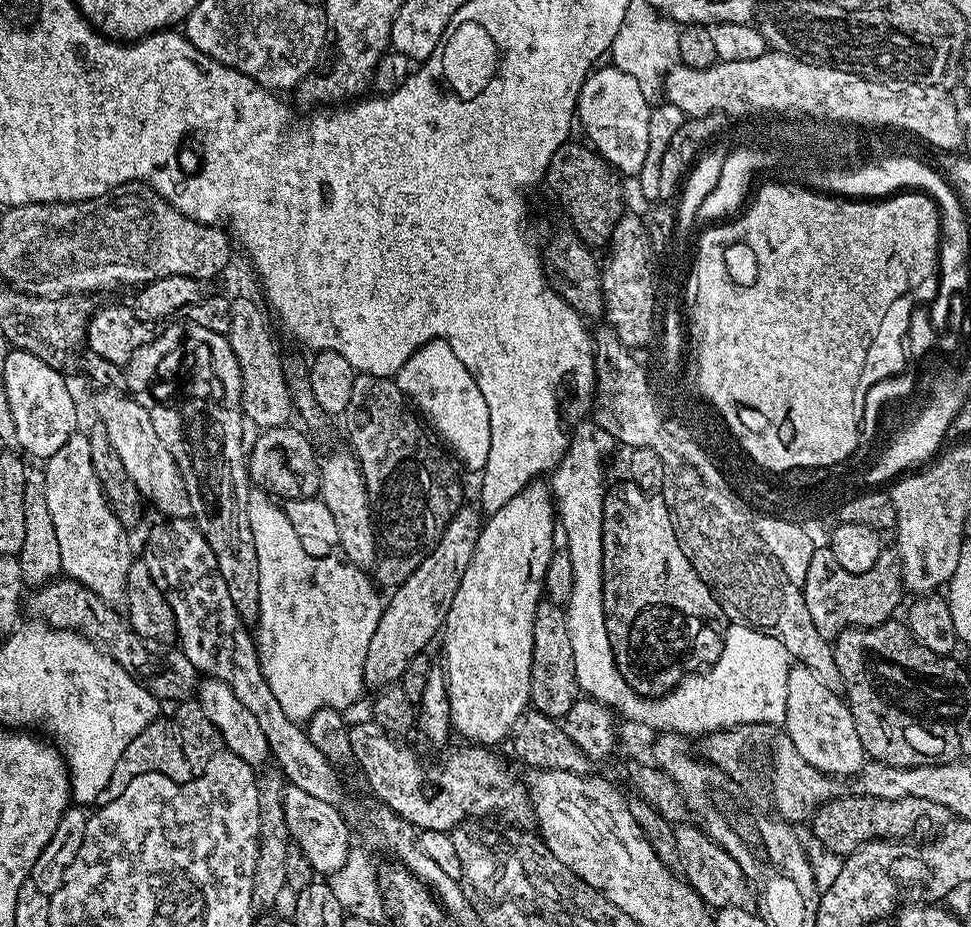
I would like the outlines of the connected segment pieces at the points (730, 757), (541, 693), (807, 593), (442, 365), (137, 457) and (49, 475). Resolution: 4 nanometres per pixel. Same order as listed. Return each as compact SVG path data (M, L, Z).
M744 723L709 733L703 740L703 757L739 786L749 805L784 822L805 823L821 805L839 795L837 781L810 766L779 725Z
M541 599L534 610L534 650L530 666L530 704L535 711L562 718L581 695L574 674L574 646L570 646L568 613L559 604Z
M813 547L810 566L802 582L806 610L809 611L813 626L828 641L835 641L841 632L848 628L877 628L893 619L896 607L900 604L900 592L905 591L900 578L900 562L892 550L881 551L878 562L862 574L847 572L841 568L834 570L831 547Z
M434 338L423 344L410 358L406 358L394 379L405 397L418 409L419 415L430 425L431 431L447 445L451 455L467 471L469 468L475 474L483 473L486 458L490 458L490 410L486 410L486 398L482 390L478 390L478 382L470 370L458 362L458 354L450 350L447 342Z
M105 388L96 393L96 420L105 427L105 432L110 438L110 443L117 451L118 457L122 460L122 465L128 468L128 473L141 496L152 499L152 504L161 512L161 517L182 519L192 516L192 507L190 506L190 498L186 490L186 482L182 478L182 474L178 470L175 458L170 454L170 450L166 450L166 445L162 443L162 438L158 438L158 434L154 430L154 422L150 422L150 414L145 405L133 400L131 395L125 394L123 391L116 391L113 388Z
M71 436L56 454L46 460L42 471L46 478L46 506L50 506L62 554L61 573L101 596L105 604L123 605L128 595L128 575L134 559L132 544L128 541L130 532L116 515L102 479L94 472L88 436Z

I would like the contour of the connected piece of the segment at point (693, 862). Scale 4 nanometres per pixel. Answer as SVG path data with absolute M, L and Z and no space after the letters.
M695 823L677 824L675 829L678 868L684 871L680 871L683 879L691 884L693 890L701 896L708 908L712 910L726 907L748 908L754 899L738 864Z

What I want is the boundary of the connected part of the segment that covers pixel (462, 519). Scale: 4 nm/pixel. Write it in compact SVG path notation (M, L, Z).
M461 506L452 515L434 550L414 570L414 574L406 578L406 582L395 585L393 592L396 593L387 597L378 630L374 632L374 638L368 640L370 650L366 650L364 682L369 689L379 690L400 682L411 660L423 653L435 636L437 639L444 623L444 613L450 602L454 602L458 586L462 586L462 574L466 574L466 566L470 566L470 558L474 558L474 546L478 546L480 530L485 522L479 507L468 507Z

